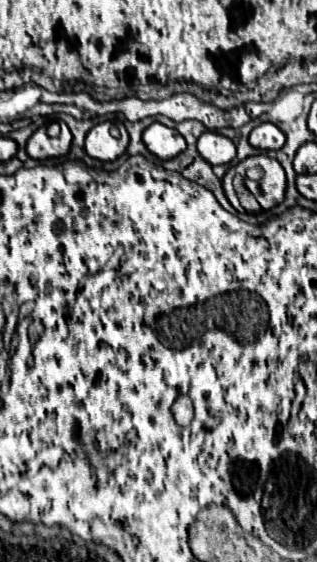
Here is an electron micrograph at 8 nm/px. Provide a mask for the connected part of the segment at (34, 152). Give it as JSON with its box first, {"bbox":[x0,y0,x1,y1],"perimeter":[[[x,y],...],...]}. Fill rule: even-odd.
{"bbox":[27,122,71,160],"perimeter":[[[61,122],[61,134],[59,138],[49,138],[47,128],[39,128],[27,142],[27,154],[33,160],[45,160],[45,158],[59,158],[67,156],[71,148],[71,132],[65,122]]]}

